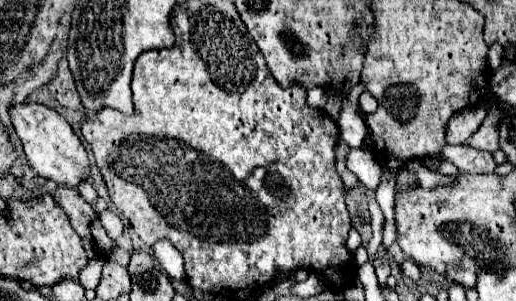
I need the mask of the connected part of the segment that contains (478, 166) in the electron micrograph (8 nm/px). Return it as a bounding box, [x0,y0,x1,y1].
[441,146,497,174]

